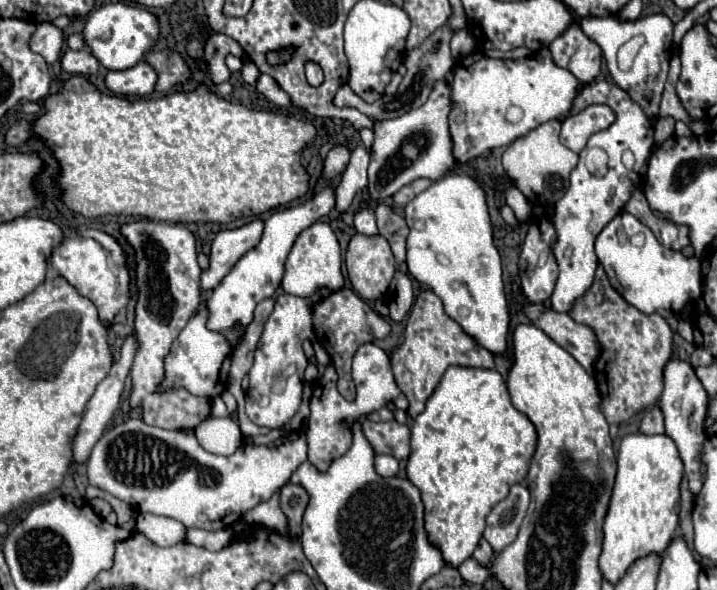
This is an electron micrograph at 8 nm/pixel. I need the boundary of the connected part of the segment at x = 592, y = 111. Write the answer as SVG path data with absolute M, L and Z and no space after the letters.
M591 104L579 114L567 116L561 122L561 144L573 152L581 152L591 134L609 128L615 120L615 114L605 104Z

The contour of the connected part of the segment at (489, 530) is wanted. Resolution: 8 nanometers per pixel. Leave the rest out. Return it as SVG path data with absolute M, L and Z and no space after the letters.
M515 484L515 490L511 490L509 496L489 512L483 538L491 544L495 552L501 552L517 538L527 506L529 506L529 490L523 484Z

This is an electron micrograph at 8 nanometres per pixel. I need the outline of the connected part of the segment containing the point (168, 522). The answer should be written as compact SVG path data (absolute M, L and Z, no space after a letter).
M139 514L137 530L155 546L163 546L163 548L185 542L185 534L187 534L187 528L181 522L157 514Z

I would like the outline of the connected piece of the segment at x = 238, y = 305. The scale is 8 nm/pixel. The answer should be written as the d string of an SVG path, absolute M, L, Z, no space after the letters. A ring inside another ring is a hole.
M327 186L323 192L319 192L317 196L307 200L305 204L299 204L299 206L293 206L293 208L287 208L287 210L279 210L271 218L267 218L261 242L255 248L251 248L235 264L235 268L223 278L223 282L213 290L213 294L207 302L207 308L209 308L207 326L211 330L223 332L233 344L237 344L237 338L243 336L245 326L251 322L255 304L259 304L265 298L271 298L275 294L275 290L279 288L283 272L285 272L287 254L289 254L295 238L299 236L299 232L303 228L311 226L315 220L329 214L329 210L333 206L335 206L335 194L333 194L333 188ZM237 324L241 324L241 326L237 326Z

